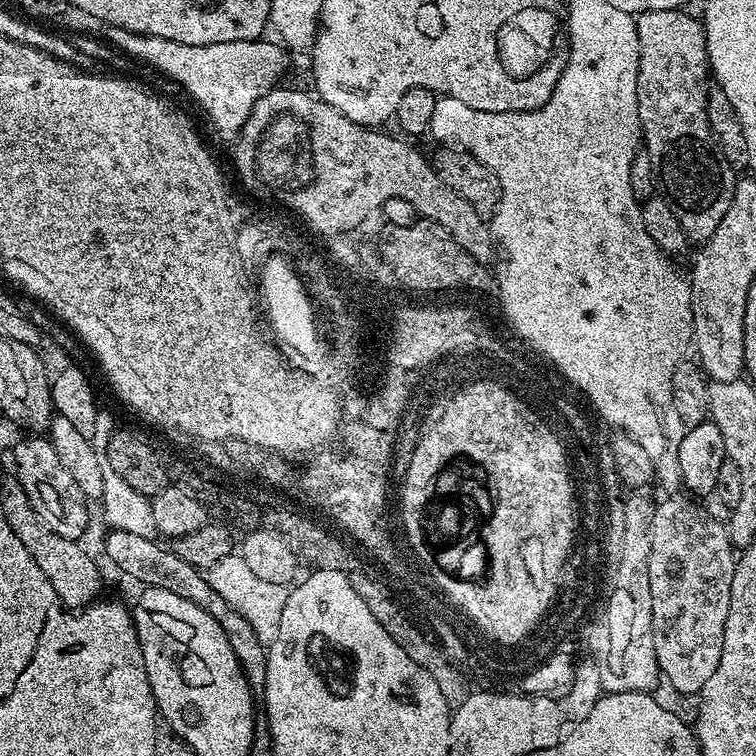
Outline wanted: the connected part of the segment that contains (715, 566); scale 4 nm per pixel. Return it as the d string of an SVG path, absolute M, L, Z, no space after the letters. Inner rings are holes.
M661 499L656 504L649 536L648 574L654 654L663 679L672 683L674 691L698 694L702 686L706 686L710 674L714 674L718 658L722 658L722 634L726 630L726 614L730 614L730 582L734 582L737 557L727 527L721 521L719 524L706 509L688 500L668 499Z

